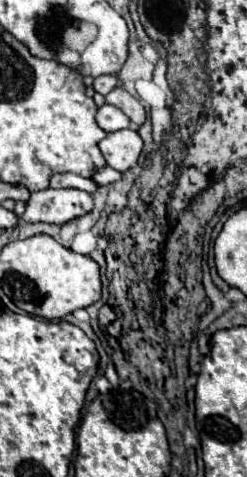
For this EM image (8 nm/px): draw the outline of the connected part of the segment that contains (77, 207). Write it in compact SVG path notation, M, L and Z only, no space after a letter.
M43 189L31 193L23 219L27 223L67 223L93 209L93 195L79 189Z

